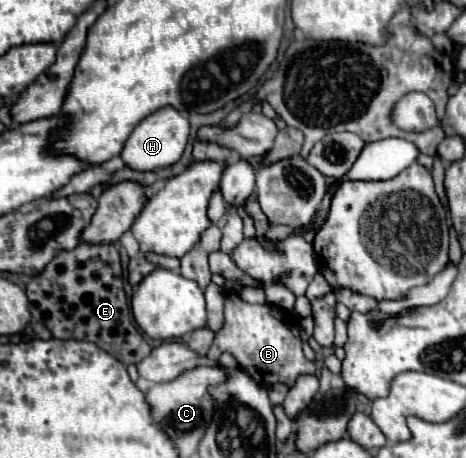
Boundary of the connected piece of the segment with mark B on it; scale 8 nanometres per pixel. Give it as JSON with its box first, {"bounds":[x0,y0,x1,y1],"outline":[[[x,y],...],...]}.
{"bounds":[206,292,316,388],"outline":[[[226,292],[224,318],[224,328],[216,334],[206,354],[210,360],[218,360],[224,352],[232,354],[238,366],[246,374],[252,374],[254,380],[264,388],[270,388],[274,384],[294,386],[300,374],[316,372],[316,364],[310,362],[302,352],[300,324],[290,316],[290,312],[278,310],[272,304],[250,304],[244,302],[238,292]]]}

